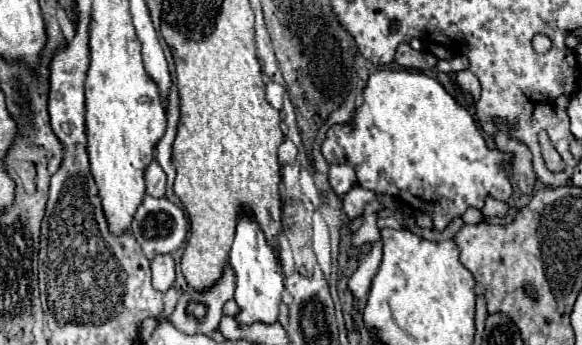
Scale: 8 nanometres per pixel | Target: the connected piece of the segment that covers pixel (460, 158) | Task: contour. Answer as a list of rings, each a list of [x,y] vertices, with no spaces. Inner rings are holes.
[[[380,69],[376,73],[372,73],[366,81],[366,87],[364,87],[364,103],[360,107],[354,109],[352,117],[348,123],[342,123],[342,125],[332,125],[326,133],[326,139],[322,141],[320,145],[320,151],[324,155],[324,159],[328,163],[352,163],[354,167],[354,173],[356,173],[356,181],[362,189],[372,189],[372,191],[378,191],[378,193],[386,193],[386,195],[392,195],[392,197],[398,197],[402,201],[406,201],[408,205],[412,205],[414,209],[422,211],[422,213],[428,213],[432,219],[434,219],[434,229],[444,229],[454,217],[460,217],[468,207],[476,207],[476,209],[482,209],[486,197],[494,197],[498,201],[506,201],[510,195],[512,195],[512,185],[510,185],[510,179],[506,175],[506,171],[500,167],[502,161],[510,161],[510,155],[508,153],[502,153],[502,151],[496,151],[496,149],[488,149],[488,145],[484,145],[484,137],[482,133],[478,131],[472,115],[468,115],[468,111],[464,107],[460,107],[446,91],[444,87],[424,75],[424,73],[418,73],[418,71],[394,71],[394,69]]]

